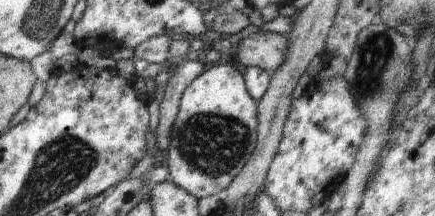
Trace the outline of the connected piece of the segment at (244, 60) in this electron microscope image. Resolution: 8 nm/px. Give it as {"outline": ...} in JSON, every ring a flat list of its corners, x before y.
{"outline":[[258,30,250,38,243,36,237,44,234,59,242,66,276,72,286,58,287,35]]}

